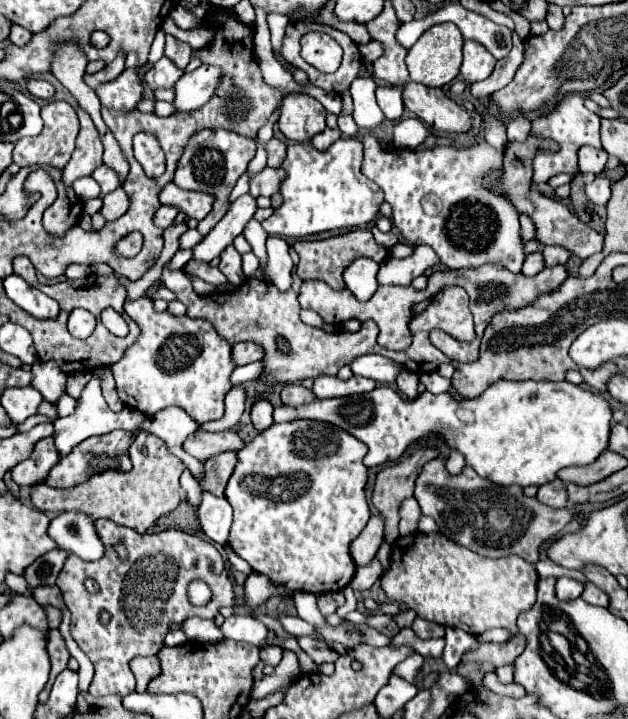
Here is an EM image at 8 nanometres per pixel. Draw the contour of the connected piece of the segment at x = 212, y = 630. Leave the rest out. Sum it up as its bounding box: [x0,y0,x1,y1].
[181,618,223,642]

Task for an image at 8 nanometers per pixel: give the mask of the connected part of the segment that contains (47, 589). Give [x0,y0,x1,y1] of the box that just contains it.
[33,586,65,610]

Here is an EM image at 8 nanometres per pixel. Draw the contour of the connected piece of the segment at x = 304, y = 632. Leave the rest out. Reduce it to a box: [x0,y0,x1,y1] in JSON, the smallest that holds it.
[277,614,315,638]

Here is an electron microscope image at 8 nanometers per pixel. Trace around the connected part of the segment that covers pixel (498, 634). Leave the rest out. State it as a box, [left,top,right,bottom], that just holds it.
[475,628,511,644]

